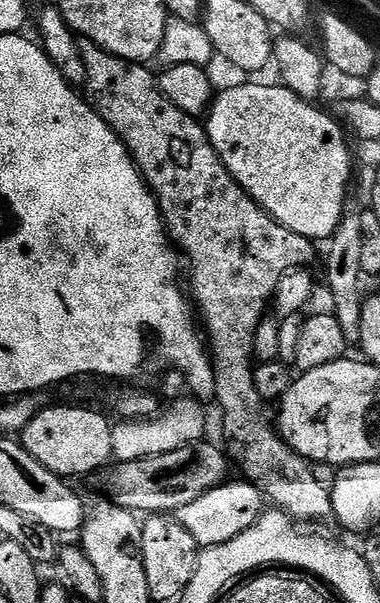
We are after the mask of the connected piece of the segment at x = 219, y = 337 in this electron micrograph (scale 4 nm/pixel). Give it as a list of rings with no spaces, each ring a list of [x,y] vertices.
[[[90,42],[80,43],[79,49],[85,58],[85,68],[87,70],[87,83],[85,85],[86,95],[89,97],[90,103],[93,105],[99,117],[111,127],[115,133],[123,140],[123,145],[131,152],[131,157],[135,159],[135,164],[139,168],[139,172],[143,175],[143,179],[147,181],[147,187],[150,188],[155,201],[159,204],[159,210],[163,213],[163,222],[167,225],[168,235],[172,241],[177,245],[178,251],[182,253],[191,263],[191,284],[189,280],[189,296],[193,301],[194,307],[197,309],[198,319],[201,321],[202,331],[205,333],[206,339],[209,341],[209,355],[215,366],[215,395],[213,397],[214,403],[219,403],[223,407],[223,436],[227,439],[225,443],[225,451],[235,464],[240,468],[242,479],[246,480],[248,484],[255,484],[262,490],[264,497],[268,501],[271,500],[276,509],[286,512],[292,520],[302,522],[302,520],[331,520],[334,517],[333,502],[331,501],[331,488],[328,485],[323,485],[319,481],[319,476],[314,472],[312,461],[305,459],[301,454],[297,454],[297,450],[293,450],[287,443],[283,441],[283,435],[279,433],[276,421],[267,413],[268,405],[261,398],[261,394],[257,394],[255,383],[253,382],[253,374],[255,373],[255,335],[257,334],[257,326],[268,315],[267,304],[269,305],[275,299],[275,291],[281,282],[281,278],[285,274],[296,270],[303,270],[308,267],[307,263],[315,256],[316,245],[301,234],[297,234],[293,230],[289,230],[285,226],[281,226],[274,220],[269,213],[262,208],[257,201],[246,192],[241,185],[235,181],[233,174],[227,167],[223,165],[223,159],[217,154],[217,150],[209,142],[207,137],[207,129],[196,117],[185,114],[185,110],[177,110],[177,106],[173,106],[173,102],[169,102],[169,98],[165,98],[165,94],[157,83],[156,73],[151,73],[152,70],[145,64],[134,64],[132,60],[126,60],[120,56],[109,54],[103,48],[97,47],[96,44]]]

